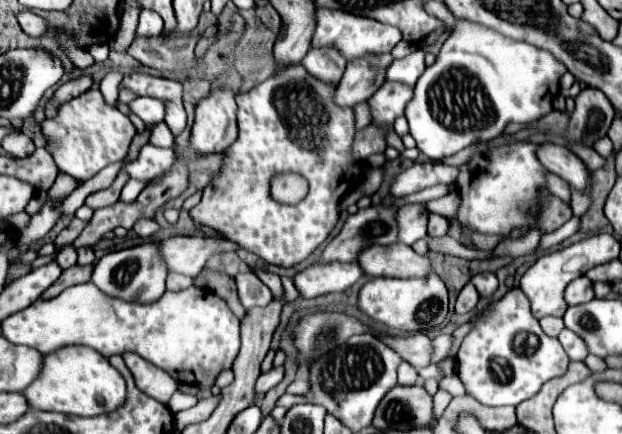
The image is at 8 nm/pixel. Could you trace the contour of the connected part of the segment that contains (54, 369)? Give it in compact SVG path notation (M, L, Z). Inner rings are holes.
M71 345L61 347L55 353L49 353L43 361L41 375L23 391L31 409L39 411L57 411L65 415L79 417L97 417L105 413L117 411L117 407L125 405L127 385L125 379L113 365L91 347Z

